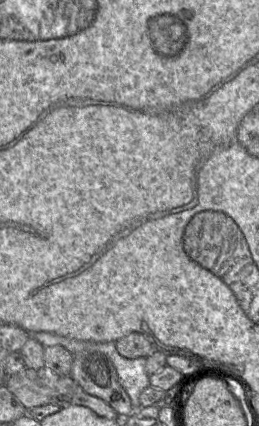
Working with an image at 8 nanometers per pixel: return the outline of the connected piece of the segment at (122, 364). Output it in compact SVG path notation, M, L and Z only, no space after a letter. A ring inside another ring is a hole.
M40 331L31 333L44 347L61 345L72 355L81 352L99 352L104 354L113 363L119 382L130 397L133 410L141 409L139 397L142 391L149 386L149 375L145 370L146 358L129 359L119 354L116 342L94 342L71 339L55 333Z

